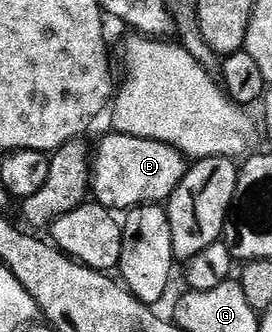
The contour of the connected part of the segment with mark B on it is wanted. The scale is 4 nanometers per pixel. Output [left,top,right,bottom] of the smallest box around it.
[94,131,190,211]

